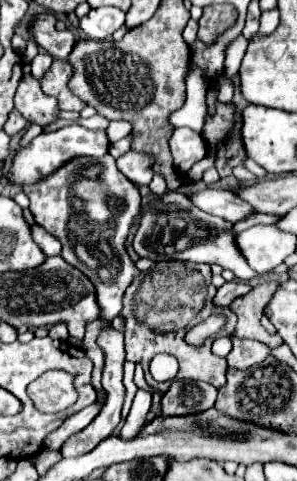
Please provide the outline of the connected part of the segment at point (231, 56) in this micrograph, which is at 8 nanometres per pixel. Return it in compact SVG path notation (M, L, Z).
M243 34L237 36L237 40L233 40L225 48L225 68L223 68L223 76L225 78L229 78L229 80L235 78L235 74L239 72L239 66L241 66L245 50L247 50L247 38Z

